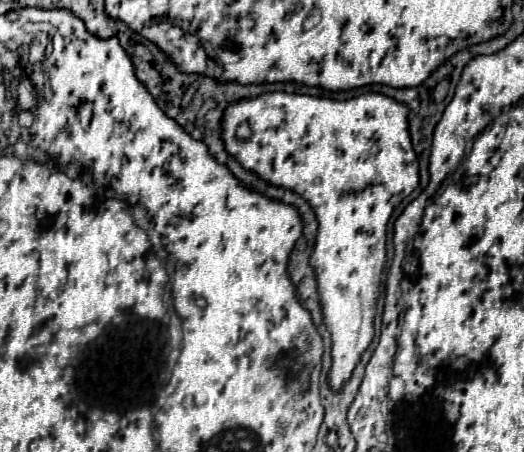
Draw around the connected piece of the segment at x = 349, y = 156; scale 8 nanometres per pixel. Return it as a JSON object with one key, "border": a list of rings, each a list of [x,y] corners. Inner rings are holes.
{"border":[[[276,91],[230,103],[222,117],[222,141],[226,151],[244,169],[256,173],[270,185],[298,193],[316,213],[318,231],[310,253],[310,267],[316,273],[322,317],[332,335],[332,367],[328,371],[328,385],[332,391],[340,391],[362,353],[372,343],[380,277],[386,261],[386,225],[396,205],[400,205],[420,181],[418,159],[406,123],[408,113],[410,109],[404,103],[380,93],[364,93],[346,101],[334,101]],[[244,121],[250,123],[252,137],[248,141],[238,141],[236,127]]]}

